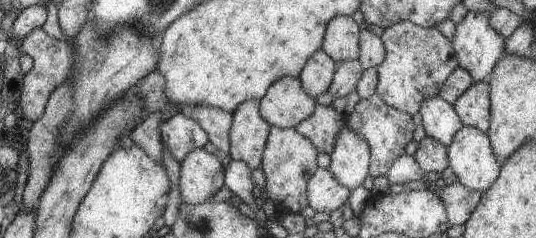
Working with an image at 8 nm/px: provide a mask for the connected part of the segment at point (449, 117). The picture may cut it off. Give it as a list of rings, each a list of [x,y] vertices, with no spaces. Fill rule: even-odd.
[[[442,97],[427,99],[422,104],[422,125],[426,136],[449,146],[462,130],[462,119],[450,102]]]

